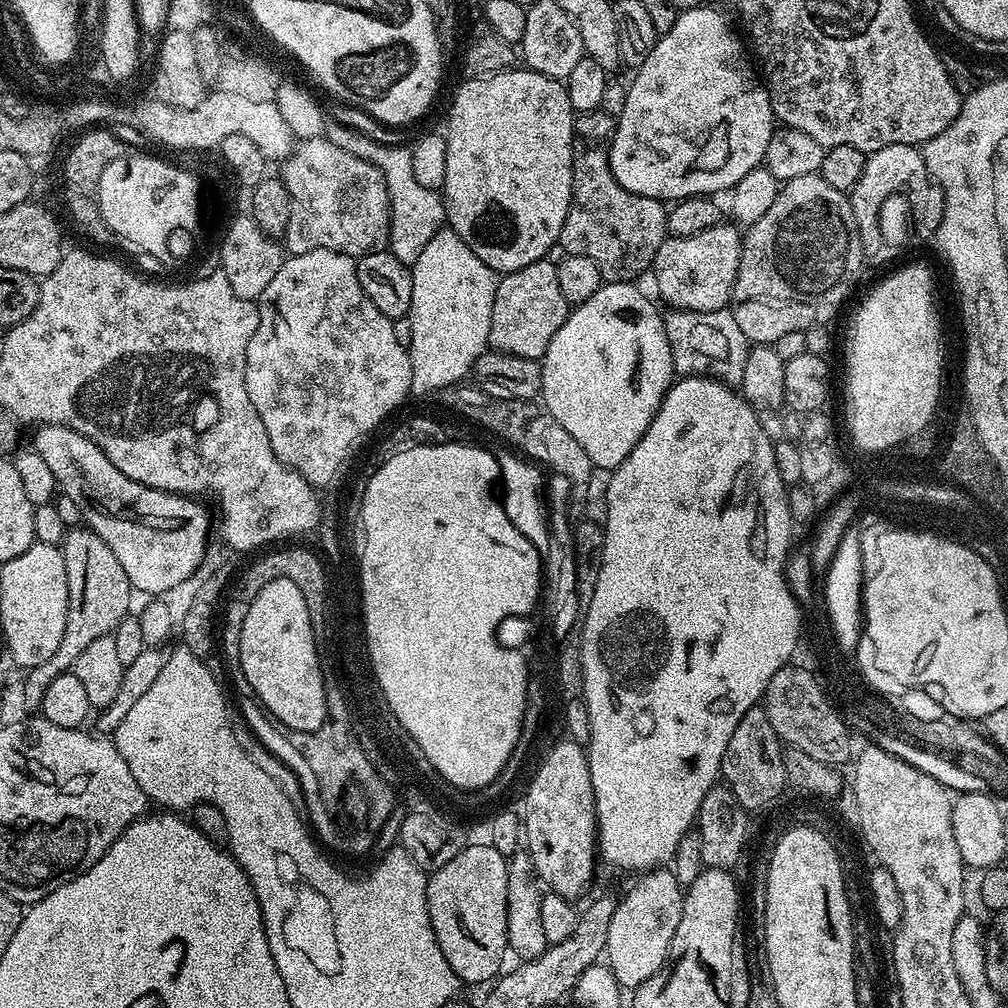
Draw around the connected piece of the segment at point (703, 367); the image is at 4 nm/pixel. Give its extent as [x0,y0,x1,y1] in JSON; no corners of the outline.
[664,308,750,386]

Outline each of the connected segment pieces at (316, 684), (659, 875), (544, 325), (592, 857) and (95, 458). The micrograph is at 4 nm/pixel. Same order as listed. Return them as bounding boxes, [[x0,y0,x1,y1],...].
[[239,577,326,732],[604,870,684,990],[489,259,570,360],[522,738,598,902],[32,424,210,596]]

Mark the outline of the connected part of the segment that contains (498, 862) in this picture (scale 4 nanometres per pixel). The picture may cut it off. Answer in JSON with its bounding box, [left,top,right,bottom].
[426,842,509,985]

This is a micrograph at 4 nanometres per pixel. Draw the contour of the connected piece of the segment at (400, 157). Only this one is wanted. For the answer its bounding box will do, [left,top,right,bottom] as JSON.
[323,118,446,264]

